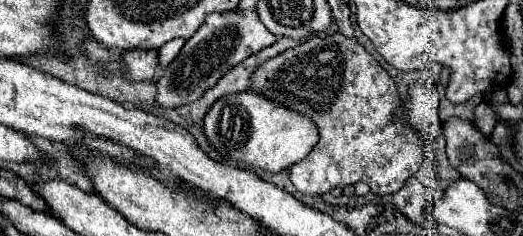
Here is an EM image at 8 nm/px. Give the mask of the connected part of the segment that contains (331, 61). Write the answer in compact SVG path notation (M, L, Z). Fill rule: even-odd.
M342 34L326 38L312 36L300 46L284 50L254 70L248 92L262 94L288 110L304 114L318 126L318 144L302 162L288 170L294 188L302 194L326 194L332 188L344 188L356 182L366 182L378 196L396 194L424 164L424 146L418 134L414 134L414 130L406 130L406 126L394 126L394 122L390 122L390 114L394 114L394 106L398 106L400 100L396 82L378 64L378 60L358 44L356 38L346 38Z

